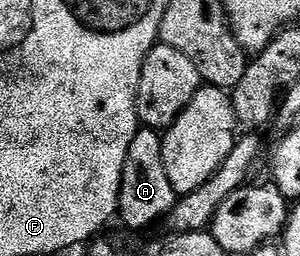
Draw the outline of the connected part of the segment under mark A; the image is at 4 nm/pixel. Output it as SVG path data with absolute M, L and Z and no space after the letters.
M141 127L134 134L134 142L130 142L122 170L119 223L124 223L128 228L148 228L159 220L161 223L172 211L177 199L174 186L170 186L170 178L166 178L166 162L162 162L161 133L154 128Z

